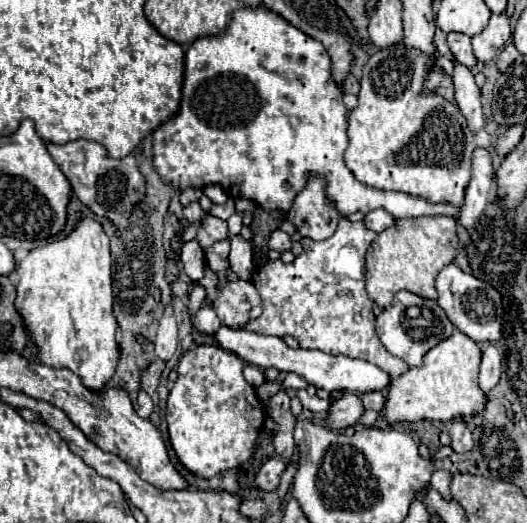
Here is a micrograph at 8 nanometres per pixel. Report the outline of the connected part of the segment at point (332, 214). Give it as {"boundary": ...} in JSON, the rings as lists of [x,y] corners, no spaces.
{"boundary":[[[311,176],[305,190],[295,198],[287,220],[295,224],[301,236],[313,240],[327,240],[337,228],[339,214],[329,206],[325,196],[325,182]]]}

